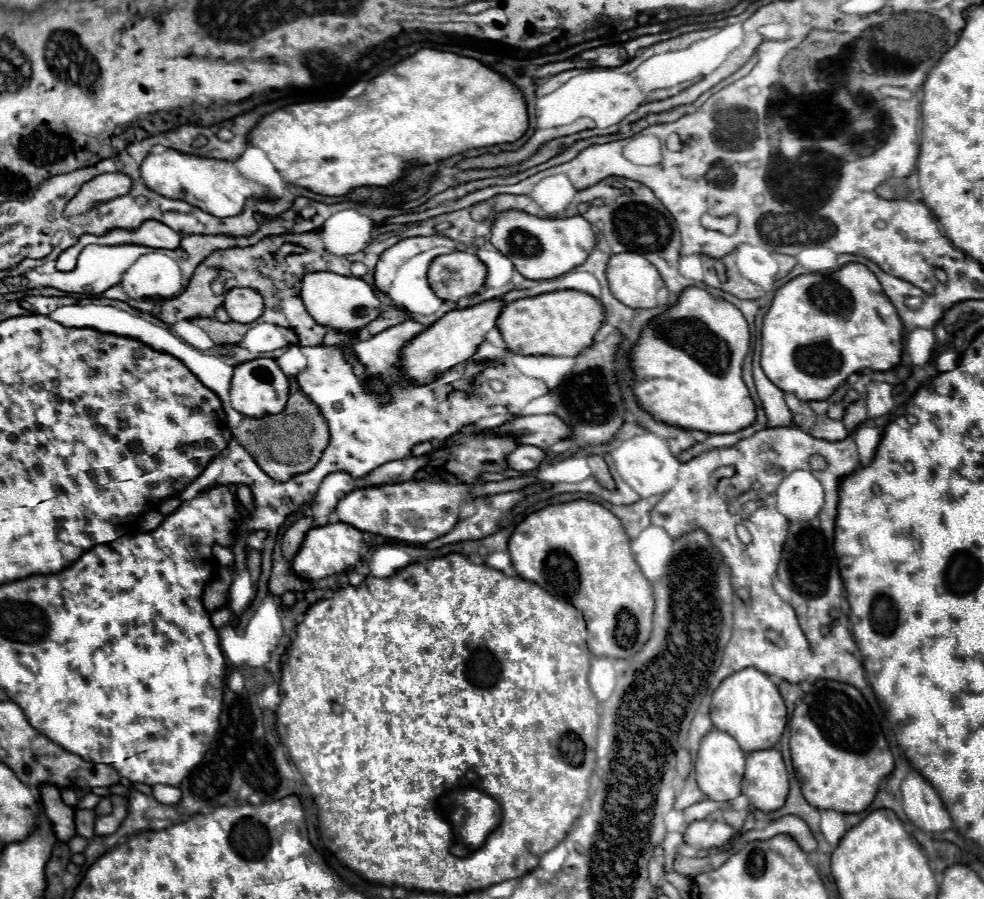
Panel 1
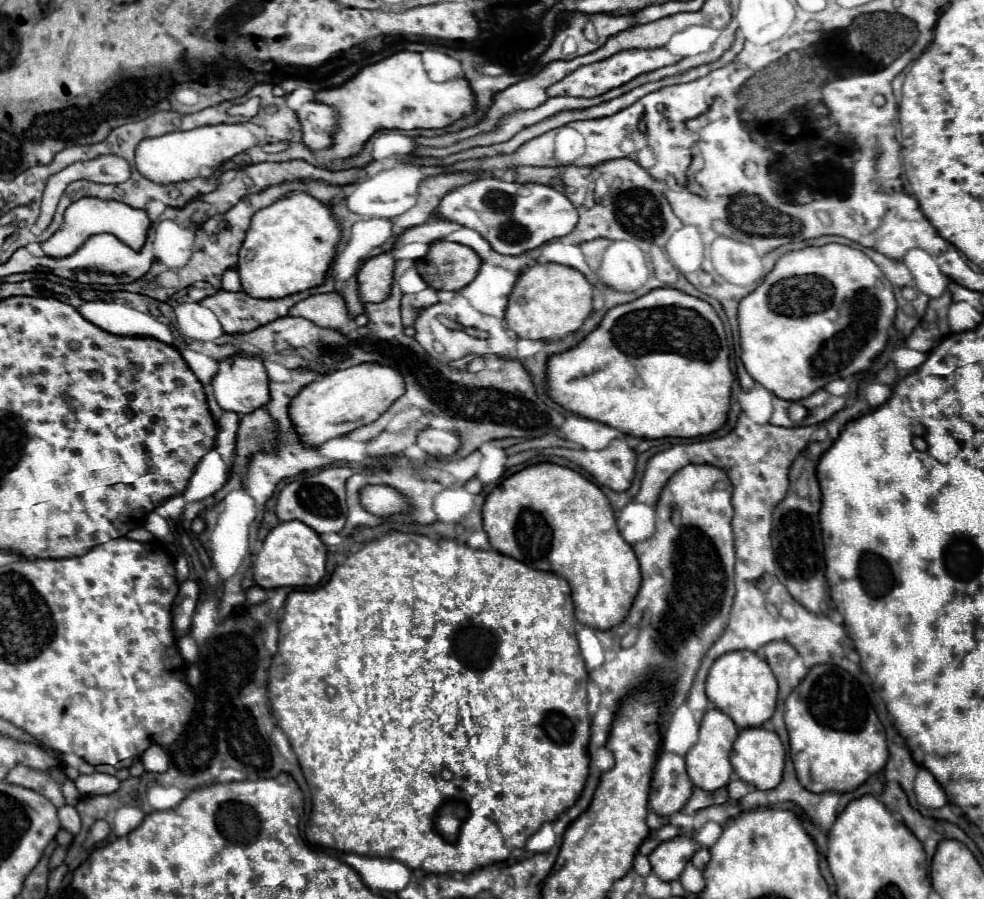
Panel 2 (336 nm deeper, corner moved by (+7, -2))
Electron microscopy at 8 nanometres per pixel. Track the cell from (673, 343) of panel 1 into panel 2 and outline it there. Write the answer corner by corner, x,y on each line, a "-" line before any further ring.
669,287
653,289
631,303
609,309
597,329
575,347
551,355
545,371
547,395
565,411
641,439
691,439
717,431
727,419
731,385
729,345
715,309
707,301

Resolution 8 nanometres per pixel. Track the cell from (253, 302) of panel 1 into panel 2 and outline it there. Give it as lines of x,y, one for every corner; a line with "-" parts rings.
305,191
283,195
251,217
251,225
239,249
237,265
243,291
257,299
281,299
319,287
335,259
339,241
341,227
329,205

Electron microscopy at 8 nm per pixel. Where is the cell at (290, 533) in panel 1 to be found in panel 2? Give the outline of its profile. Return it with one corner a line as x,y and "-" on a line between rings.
325,467
315,475
301,477
297,481
287,483
279,497
277,497
277,507
275,513
279,521
301,521
309,525
313,531
321,533
339,533
345,525
345,515
347,515
347,503
345,503
345,481
355,473
353,467

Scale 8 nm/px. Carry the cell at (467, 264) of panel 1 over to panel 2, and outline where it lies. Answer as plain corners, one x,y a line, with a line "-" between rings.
451,241
433,243
427,255
417,261
417,271
423,277
423,281
433,289
445,289
445,291
459,291
465,285
469,285
475,279
479,267
481,267
481,257
471,247

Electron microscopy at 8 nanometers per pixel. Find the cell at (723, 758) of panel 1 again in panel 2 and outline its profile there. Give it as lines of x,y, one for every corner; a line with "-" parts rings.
707,709
705,711
701,725
699,725
699,739
685,755
687,773
689,773
689,779
693,781
695,787
705,789
705,791
715,791
715,789
721,789
729,783
731,773
733,773
733,767
729,763
729,755
731,755
733,743
737,739
737,733
739,731
737,731
737,727
729,715
725,715
719,709

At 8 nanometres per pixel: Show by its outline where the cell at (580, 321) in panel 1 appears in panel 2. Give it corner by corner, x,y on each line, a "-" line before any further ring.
535,263
517,277
517,283
509,295
505,321
507,327
523,339
563,339
577,331
589,317
593,309
591,299
593,285
581,271
559,263

